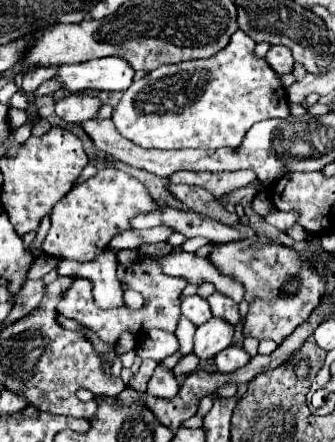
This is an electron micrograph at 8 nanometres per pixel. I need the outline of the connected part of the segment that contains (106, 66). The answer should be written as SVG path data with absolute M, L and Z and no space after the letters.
M119 56L113 58L99 58L91 62L81 62L77 66L61 66L57 78L65 84L67 92L83 92L83 90L127 90L133 82L135 70Z

